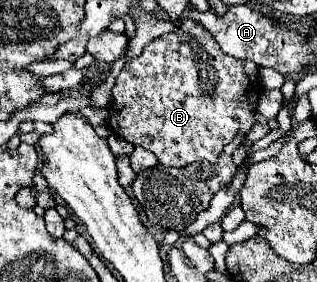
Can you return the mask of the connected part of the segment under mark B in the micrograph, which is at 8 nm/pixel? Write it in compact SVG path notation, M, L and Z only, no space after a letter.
M183 22L175 32L149 42L141 56L133 58L127 68L115 80L113 102L109 106L107 126L119 138L151 150L163 166L187 166L197 160L217 162L223 146L233 140L239 132L249 132L255 124L253 114L257 112L257 100L261 94L259 68L251 60L235 60L219 48L215 38L195 26L195 22Z

